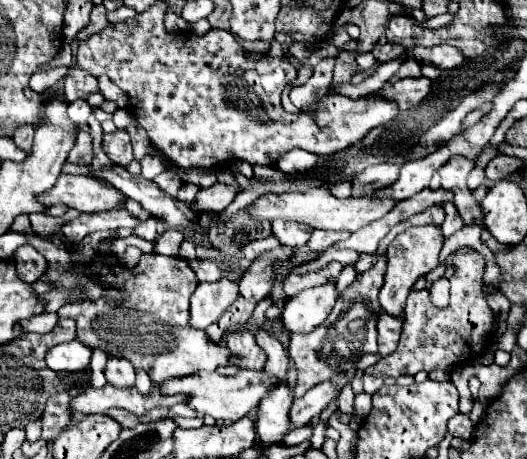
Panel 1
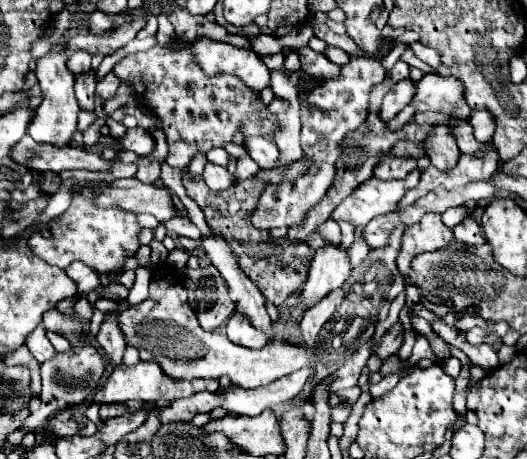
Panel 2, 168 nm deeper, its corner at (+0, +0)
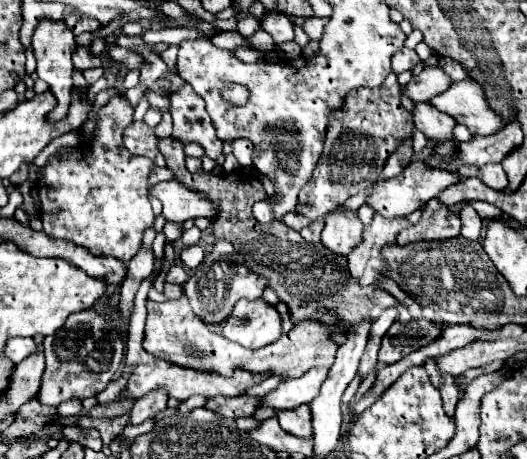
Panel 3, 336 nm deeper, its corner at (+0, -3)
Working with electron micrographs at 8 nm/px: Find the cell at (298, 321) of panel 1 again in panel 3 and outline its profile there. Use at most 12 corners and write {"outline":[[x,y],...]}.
{"outline":[[356,213],[326,219],[322,245],[348,255],[360,245],[364,227]]}

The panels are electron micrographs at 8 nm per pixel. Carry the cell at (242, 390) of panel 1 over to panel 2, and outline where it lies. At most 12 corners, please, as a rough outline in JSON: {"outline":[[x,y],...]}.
{"outline":[[302,368],[268,386],[220,390],[224,408],[256,416],[300,396],[312,370]]}

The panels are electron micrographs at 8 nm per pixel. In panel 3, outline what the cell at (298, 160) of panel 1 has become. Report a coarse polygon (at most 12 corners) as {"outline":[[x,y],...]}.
{"outline":[[250,139],[234,141],[234,155],[242,167],[252,167]]}

